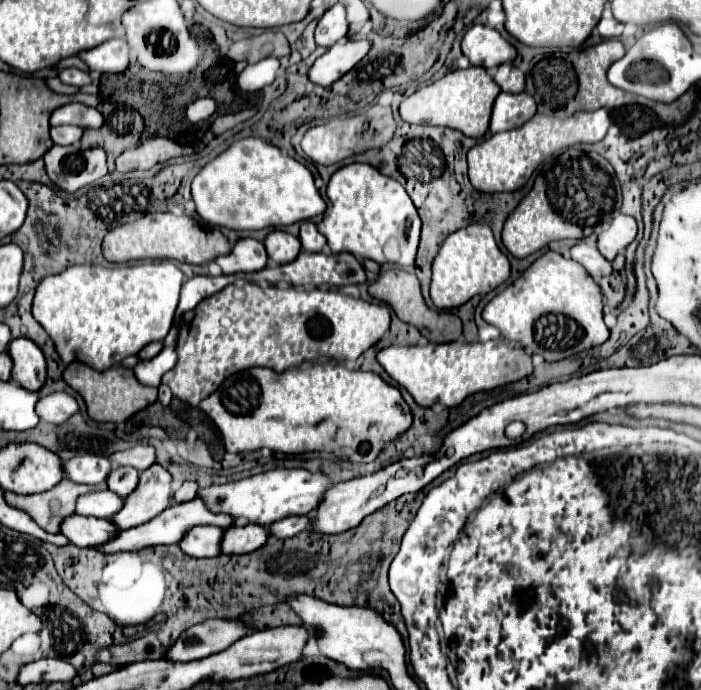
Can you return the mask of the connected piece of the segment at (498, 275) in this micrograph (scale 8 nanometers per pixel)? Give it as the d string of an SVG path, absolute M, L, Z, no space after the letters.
M472 223L444 239L438 257L432 263L430 297L438 309L456 309L470 301L474 295L486 295L510 277L510 261L496 245L488 225Z

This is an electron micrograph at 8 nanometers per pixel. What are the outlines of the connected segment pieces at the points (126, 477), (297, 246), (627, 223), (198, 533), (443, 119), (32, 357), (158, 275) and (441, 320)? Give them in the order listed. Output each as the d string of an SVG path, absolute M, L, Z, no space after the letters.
M120 467L114 469L108 477L108 487L110 491L118 493L120 497L128 497L128 493L136 491L136 485L140 483L140 473L132 467Z
M275 229L266 237L264 241L266 251L270 261L282 265L288 263L292 259L298 257L298 253L302 251L302 245L298 236L290 235L290 233L282 230Z
M614 215L611 222L602 222L601 230L597 238L598 251L612 261L620 249L624 249L628 243L636 237L636 221L630 215Z
M202 525L202 527L190 529L178 545L190 557L198 557L198 559L218 557L220 555L220 537L222 535L224 535L224 531L220 527Z
M468 67L446 73L442 79L420 87L408 99L400 103L400 117L406 123L422 123L422 125L442 125L462 131L468 137L480 139L488 131L490 113L500 87L484 67Z
M18 337L10 341L8 355L12 357L12 377L28 391L40 391L46 381L46 359L40 347L26 339Z
M166 259L154 263L136 263L128 265L126 269L108 269L102 265L72 265L62 273L48 275L40 281L32 303L32 315L52 337L56 351L64 363L84 361L92 369L104 371L118 365L128 355L136 355L146 343L162 341L168 335L182 283L184 273Z
M390 269L390 271L384 271L380 273L378 281L374 281L372 285L368 285L368 293L374 297L374 299L380 299L380 301L386 301L394 307L396 315L402 319L402 321L408 321L410 325L416 325L418 329L424 329L428 333L432 333L434 337L428 337L430 341L434 343L446 343L446 341L458 341L460 335L462 335L462 321L458 319L458 315L450 315L450 313L438 313L434 309L430 309L426 303L424 303L424 297L420 293L420 281L414 273L408 273L408 271L402 271L402 269Z

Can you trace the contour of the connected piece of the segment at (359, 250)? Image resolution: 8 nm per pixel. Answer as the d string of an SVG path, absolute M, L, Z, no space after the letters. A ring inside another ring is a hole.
M352 163L338 169L330 177L326 195L332 203L332 209L330 215L318 223L318 229L328 239L332 253L346 251L360 261L374 259L380 265L414 265L420 239L420 217L414 203L408 199L408 193L396 179L382 175L368 163ZM388 247L392 247L392 257L388 255Z

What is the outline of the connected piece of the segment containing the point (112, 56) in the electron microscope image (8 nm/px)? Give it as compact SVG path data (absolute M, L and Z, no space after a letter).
M110 39L96 49L78 53L78 57L88 65L90 71L122 73L128 67L128 45L124 39Z

